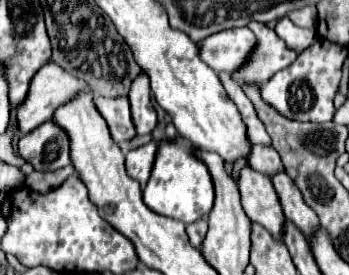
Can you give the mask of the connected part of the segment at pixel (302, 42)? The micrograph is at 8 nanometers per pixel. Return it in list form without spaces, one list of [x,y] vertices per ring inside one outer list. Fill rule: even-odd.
[[[282,17],[276,23],[276,33],[280,35],[280,39],[284,39],[288,43],[288,47],[292,47],[294,51],[304,51],[308,49],[314,41],[316,41],[316,31],[312,29],[302,29],[298,25],[294,25],[288,17]]]

